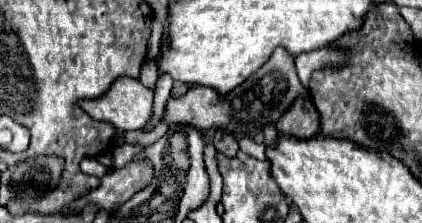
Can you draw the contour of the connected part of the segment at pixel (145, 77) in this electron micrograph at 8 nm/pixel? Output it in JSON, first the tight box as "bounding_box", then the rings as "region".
{"bounding_box":[140,59,158,89],"region":[[[154,59],[146,60],[142,67],[140,77],[140,81],[143,85],[150,89],[155,88],[158,79],[158,70],[157,63]]]}

